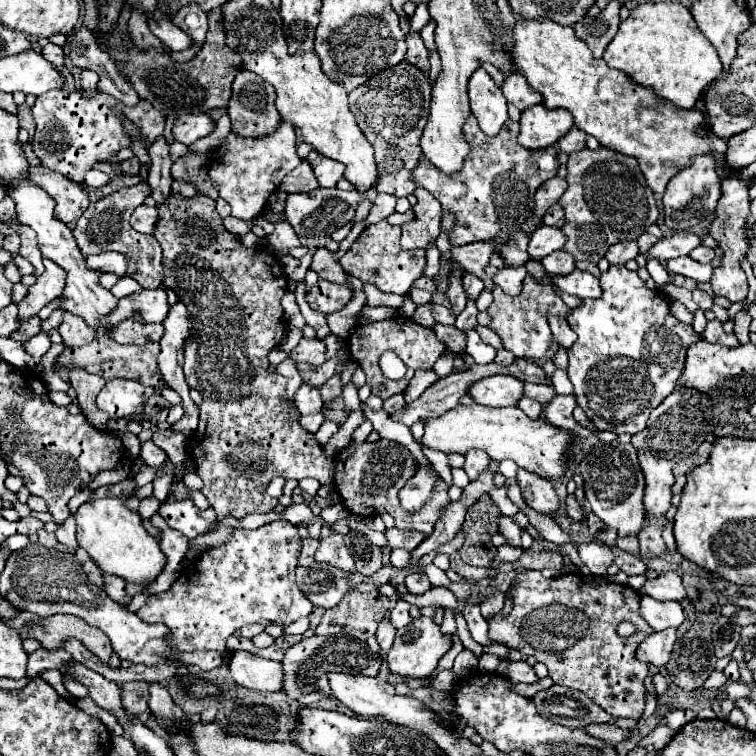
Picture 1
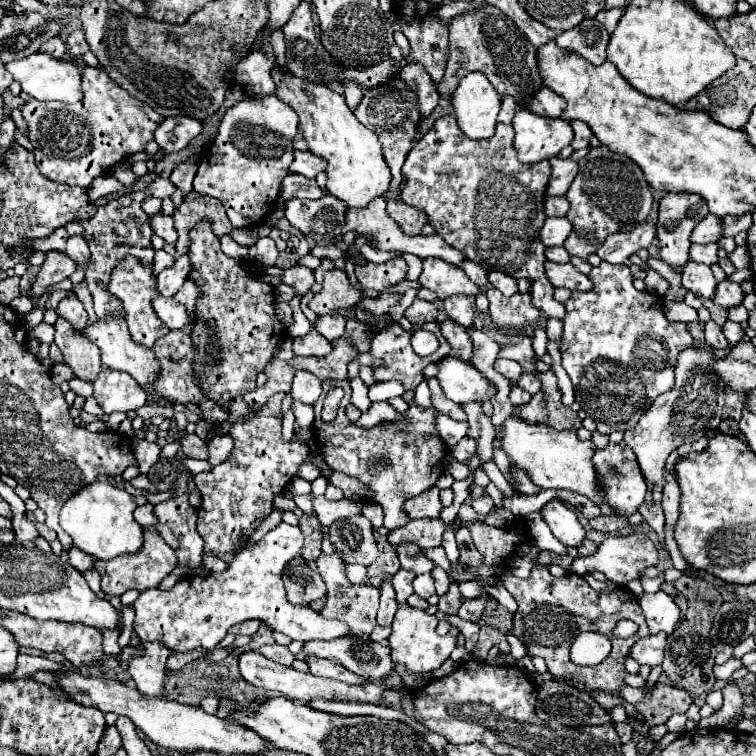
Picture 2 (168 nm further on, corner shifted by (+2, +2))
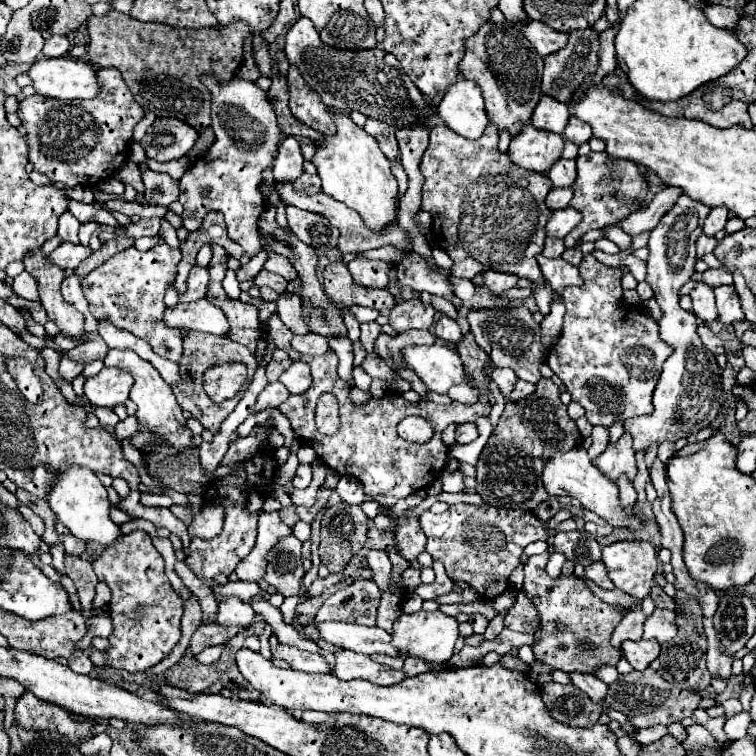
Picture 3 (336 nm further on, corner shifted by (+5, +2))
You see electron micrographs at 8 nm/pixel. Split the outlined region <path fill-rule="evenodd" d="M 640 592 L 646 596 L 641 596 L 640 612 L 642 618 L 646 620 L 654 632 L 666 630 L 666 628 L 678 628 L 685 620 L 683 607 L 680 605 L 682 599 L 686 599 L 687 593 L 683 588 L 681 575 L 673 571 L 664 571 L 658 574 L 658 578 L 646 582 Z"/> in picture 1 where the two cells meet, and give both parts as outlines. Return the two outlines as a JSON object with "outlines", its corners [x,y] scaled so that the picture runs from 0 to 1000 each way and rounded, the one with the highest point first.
{"outlines":[[[[878,755],[870,765],[854,770],[847,783],[874,795],[897,795],[907,792],[909,784],[903,778],[901,761],[890,755]]],[[[848,788],[847,799],[849,817],[865,836],[897,831],[906,820],[903,803],[897,795],[874,795],[861,788]]]]}

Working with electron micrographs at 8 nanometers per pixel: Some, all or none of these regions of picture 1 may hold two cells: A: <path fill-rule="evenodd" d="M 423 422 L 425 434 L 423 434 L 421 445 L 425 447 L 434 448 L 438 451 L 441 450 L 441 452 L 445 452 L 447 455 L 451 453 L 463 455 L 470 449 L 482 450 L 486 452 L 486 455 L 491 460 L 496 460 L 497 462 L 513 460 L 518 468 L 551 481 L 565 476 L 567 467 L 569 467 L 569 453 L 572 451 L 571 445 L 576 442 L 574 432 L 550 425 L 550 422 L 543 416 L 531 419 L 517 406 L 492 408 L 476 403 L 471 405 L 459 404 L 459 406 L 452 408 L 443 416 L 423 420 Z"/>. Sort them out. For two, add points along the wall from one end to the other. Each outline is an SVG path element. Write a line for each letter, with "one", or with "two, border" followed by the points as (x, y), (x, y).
A: one

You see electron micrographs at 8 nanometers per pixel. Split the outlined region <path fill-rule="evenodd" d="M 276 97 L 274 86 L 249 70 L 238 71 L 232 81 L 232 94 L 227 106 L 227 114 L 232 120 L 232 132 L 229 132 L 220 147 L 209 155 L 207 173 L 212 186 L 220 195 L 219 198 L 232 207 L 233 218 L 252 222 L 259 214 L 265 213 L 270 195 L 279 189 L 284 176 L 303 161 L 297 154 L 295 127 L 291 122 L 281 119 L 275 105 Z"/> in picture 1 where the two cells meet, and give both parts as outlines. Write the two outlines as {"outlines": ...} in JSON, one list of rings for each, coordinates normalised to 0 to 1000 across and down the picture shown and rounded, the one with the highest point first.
{"outlines":[[[[329,93],[315,94],[307,107],[307,124],[300,140],[300,151],[307,159],[307,173],[324,181],[345,181],[360,175],[372,160],[364,139],[365,128],[365,118],[356,108]]],[[[372,157],[368,168],[345,181],[324,181],[311,175],[303,175],[291,194],[275,208],[274,229],[280,246],[286,249],[291,263],[296,263],[304,272],[306,286],[312,290],[332,292],[343,283],[351,282],[351,274],[356,267],[357,258],[368,251],[373,237],[398,217],[401,210],[393,204],[390,168],[385,161]]]]}

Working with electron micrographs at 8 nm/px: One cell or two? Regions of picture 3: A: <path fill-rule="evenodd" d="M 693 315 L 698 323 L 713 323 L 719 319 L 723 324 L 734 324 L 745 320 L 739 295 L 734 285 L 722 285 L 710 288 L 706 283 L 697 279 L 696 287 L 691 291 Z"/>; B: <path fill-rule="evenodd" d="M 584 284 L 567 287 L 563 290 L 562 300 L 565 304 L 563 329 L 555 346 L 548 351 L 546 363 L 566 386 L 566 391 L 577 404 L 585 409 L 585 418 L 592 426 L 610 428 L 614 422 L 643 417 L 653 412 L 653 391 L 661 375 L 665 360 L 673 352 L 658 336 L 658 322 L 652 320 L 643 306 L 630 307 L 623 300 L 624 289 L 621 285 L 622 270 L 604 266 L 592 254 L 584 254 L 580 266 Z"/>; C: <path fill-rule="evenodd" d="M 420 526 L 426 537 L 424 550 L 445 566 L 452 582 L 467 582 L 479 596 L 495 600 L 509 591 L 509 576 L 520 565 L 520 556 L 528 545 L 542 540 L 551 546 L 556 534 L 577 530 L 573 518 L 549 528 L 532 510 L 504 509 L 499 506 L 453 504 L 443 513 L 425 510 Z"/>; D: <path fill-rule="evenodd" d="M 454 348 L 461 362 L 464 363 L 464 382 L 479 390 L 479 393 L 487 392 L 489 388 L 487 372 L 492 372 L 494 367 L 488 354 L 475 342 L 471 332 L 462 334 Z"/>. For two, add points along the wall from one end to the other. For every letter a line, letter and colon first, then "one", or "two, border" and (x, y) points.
A: two, border (714, 288), (713, 292), (718, 318)
B: one
C: one
D: one

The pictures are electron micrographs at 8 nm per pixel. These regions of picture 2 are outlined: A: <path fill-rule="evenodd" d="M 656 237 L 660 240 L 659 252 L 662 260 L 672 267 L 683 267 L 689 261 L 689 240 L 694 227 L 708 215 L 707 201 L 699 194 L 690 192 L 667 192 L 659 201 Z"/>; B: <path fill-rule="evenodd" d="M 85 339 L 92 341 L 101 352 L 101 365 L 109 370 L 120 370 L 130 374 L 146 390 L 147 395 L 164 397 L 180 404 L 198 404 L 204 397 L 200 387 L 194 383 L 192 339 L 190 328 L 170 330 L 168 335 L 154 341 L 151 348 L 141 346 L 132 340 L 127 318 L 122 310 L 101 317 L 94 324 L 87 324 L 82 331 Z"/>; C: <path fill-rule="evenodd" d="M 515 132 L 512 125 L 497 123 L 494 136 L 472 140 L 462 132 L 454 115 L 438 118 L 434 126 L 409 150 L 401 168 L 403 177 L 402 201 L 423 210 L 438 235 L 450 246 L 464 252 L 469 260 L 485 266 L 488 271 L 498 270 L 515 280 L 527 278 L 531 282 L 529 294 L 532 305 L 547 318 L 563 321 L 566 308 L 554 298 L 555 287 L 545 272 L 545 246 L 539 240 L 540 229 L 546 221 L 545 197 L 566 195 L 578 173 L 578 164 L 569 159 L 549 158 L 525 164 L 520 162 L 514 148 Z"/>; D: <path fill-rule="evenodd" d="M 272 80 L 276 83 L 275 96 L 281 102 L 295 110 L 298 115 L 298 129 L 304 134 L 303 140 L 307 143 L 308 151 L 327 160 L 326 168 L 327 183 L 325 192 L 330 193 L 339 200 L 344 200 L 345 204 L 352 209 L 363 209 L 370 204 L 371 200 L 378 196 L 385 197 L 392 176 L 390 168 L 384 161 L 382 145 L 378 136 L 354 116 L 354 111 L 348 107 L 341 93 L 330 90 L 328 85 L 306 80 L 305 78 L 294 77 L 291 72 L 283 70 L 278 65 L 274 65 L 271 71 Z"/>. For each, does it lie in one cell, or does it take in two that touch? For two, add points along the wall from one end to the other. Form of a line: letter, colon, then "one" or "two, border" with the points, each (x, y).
A: one
B: two, border (151, 348), (158, 366), (158, 371), (152, 381), (152, 387), (159, 396)
C: two, border (549, 159), (551, 171), (544, 188), (545, 196)
D: one

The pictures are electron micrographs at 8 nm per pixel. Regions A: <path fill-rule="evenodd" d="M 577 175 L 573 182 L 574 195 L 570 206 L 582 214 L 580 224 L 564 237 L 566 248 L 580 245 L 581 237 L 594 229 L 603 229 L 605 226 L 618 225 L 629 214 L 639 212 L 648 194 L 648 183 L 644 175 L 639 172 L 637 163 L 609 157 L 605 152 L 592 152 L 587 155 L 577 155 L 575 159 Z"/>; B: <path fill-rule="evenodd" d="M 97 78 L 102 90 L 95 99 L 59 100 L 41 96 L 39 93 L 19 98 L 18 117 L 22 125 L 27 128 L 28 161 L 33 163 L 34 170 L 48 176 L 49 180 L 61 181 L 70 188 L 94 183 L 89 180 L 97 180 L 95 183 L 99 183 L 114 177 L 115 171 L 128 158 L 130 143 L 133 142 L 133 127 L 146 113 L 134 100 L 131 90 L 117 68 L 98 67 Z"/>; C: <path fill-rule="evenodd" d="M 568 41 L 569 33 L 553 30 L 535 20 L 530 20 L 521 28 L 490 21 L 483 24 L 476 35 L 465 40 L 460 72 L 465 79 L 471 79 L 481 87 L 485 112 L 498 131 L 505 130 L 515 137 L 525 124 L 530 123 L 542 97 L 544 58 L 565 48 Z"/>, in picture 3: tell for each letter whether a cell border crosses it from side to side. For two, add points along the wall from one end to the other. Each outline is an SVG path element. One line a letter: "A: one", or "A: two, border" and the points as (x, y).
A: one
B: one
C: two, border (521, 28), (521, 33), (543, 58)

